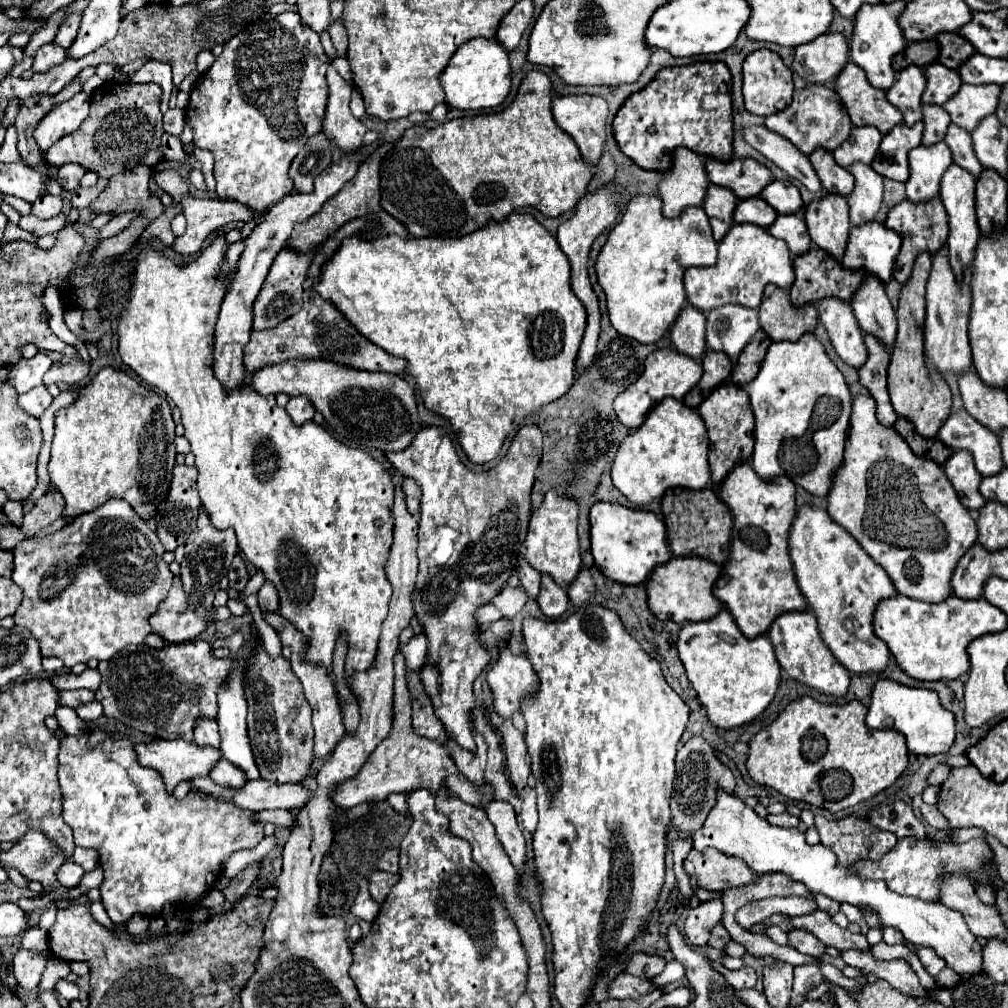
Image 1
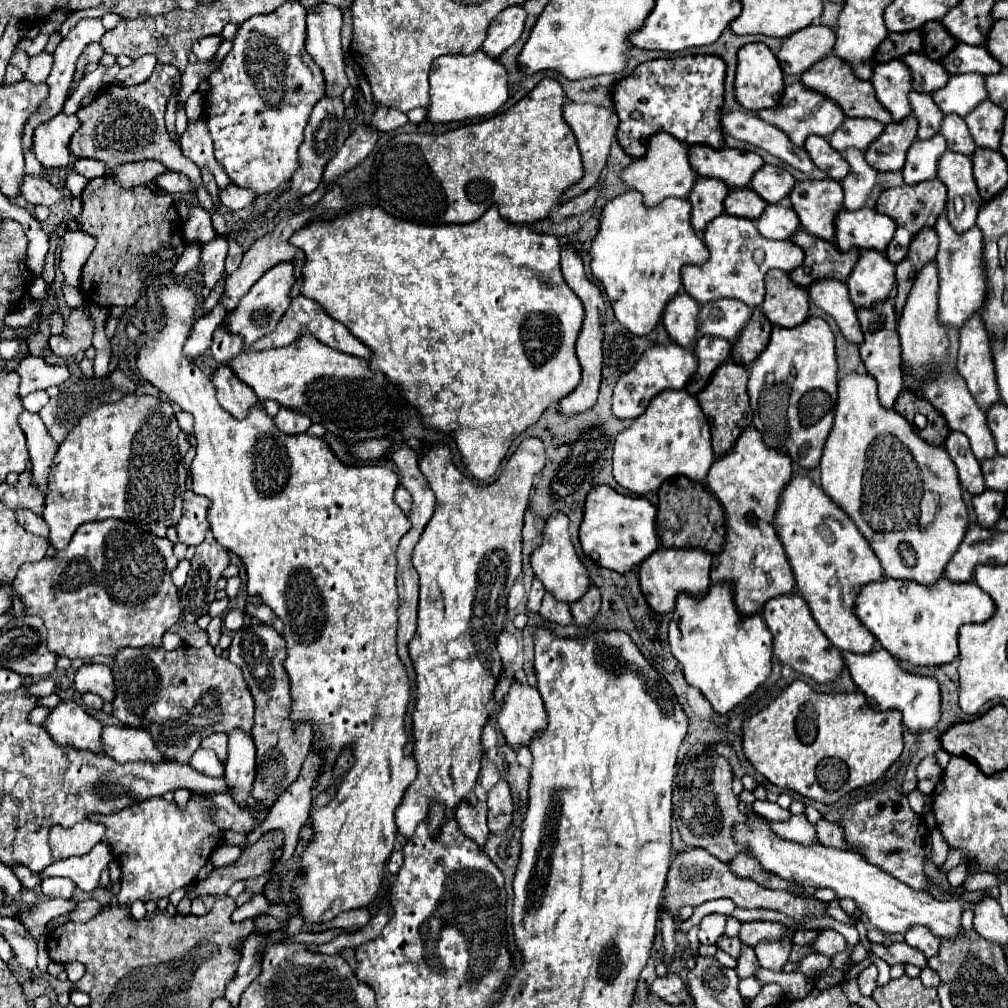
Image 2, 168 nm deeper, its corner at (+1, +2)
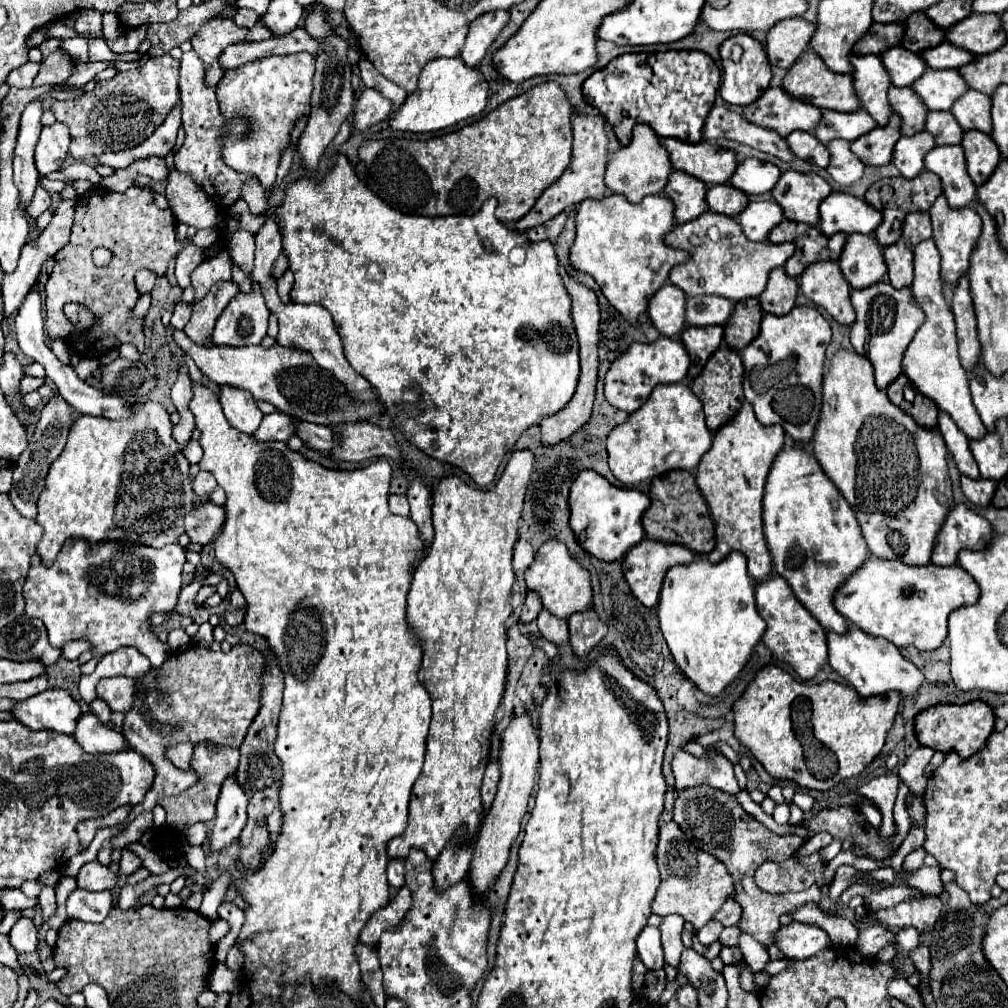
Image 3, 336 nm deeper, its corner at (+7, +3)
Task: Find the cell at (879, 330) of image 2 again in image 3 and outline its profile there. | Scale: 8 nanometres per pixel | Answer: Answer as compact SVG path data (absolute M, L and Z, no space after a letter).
M877 283L867 289L851 291L851 303L857 319L851 325L851 345L859 355L865 355L875 369L875 383L887 389L901 375L901 357L911 343L915 331L923 323L923 313L911 307L911 289L893 289L889 283Z

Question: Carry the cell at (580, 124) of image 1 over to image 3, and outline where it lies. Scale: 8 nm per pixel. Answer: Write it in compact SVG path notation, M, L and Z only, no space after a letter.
M573 113L571 117L571 125L573 125L573 159L571 165L567 167L567 171L563 173L563 177L559 177L533 205L533 209L517 221L515 229L517 231L527 231L535 225L541 225L549 219L553 219L555 215L559 215L561 211L567 211L569 207L573 207L575 203L581 203L583 199L603 199L605 195L605 183L603 183L603 175L605 175L605 165L607 165L607 133L605 133L605 117L603 115L591 115L591 113Z

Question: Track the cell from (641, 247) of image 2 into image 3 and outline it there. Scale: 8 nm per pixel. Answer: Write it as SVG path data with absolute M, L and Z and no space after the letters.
M613 193L599 201L581 201L577 211L577 237L571 247L571 263L577 271L593 275L611 307L629 323L637 323L639 315L647 311L649 299L667 283L669 271L691 259L687 251L665 243L667 233L675 227L673 209L673 201L667 195L651 195L633 205L625 195Z

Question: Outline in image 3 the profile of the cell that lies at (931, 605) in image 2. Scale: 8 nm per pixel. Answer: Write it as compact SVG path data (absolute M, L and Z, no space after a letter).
M869 557L863 569L857 569L835 595L837 611L873 637L887 639L897 647L913 645L919 651L935 651L947 639L947 617L951 611L975 605L979 587L959 565L907 567L889 559Z

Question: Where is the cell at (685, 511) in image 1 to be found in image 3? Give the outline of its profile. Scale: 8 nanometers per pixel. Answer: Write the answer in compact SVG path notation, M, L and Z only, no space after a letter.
M669 471L651 483L651 507L643 513L643 527L649 539L663 543L679 543L697 555L707 555L715 547L715 523L709 507L687 471Z

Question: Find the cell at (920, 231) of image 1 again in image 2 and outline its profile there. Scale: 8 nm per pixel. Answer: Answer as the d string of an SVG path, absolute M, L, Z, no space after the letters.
M933 178L929 182L921 182L921 184L915 184L915 186L905 184L905 186L897 186L897 188L883 190L883 194L877 200L875 210L881 212L881 214L891 216L895 220L895 224L897 224L895 236L889 242L887 250L885 250L885 254L889 256L889 260L893 264L899 264L907 256L907 250L909 250L909 244L911 244L913 236L921 228L935 226L939 214L945 210L945 204L947 204L947 188L945 188L945 184L939 178Z

